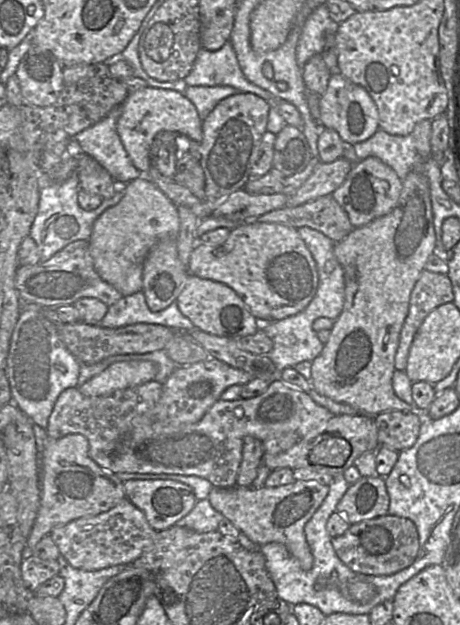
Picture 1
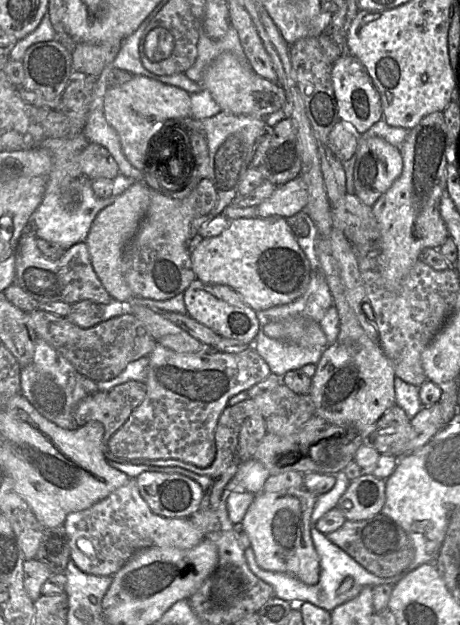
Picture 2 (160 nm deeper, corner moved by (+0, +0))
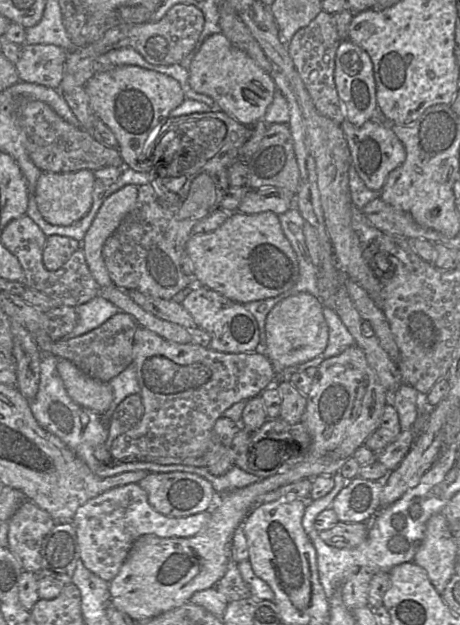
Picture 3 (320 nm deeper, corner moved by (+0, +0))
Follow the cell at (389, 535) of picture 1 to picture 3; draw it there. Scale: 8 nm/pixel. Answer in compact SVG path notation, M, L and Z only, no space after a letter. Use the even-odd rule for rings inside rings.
M338 522L328 530L319 532L319 537L327 545L338 549L352 549L359 546L368 536L369 522Z

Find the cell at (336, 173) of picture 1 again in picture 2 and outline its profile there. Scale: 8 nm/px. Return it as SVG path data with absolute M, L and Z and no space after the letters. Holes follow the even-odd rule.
M299 177L277 186L274 192L256 207L256 216L260 218L288 218L303 211L308 201L306 184Z

